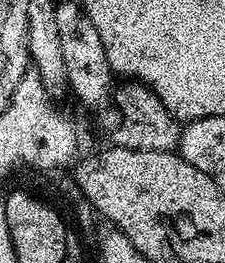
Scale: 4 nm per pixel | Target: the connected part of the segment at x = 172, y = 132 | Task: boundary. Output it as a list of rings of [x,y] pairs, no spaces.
[[[122,82],[112,92],[114,105],[102,116],[102,128],[106,131],[109,143],[115,148],[132,150],[160,150],[168,152],[177,149],[180,144],[180,124],[171,116],[170,111],[156,98],[156,94],[147,86],[137,82]]]

